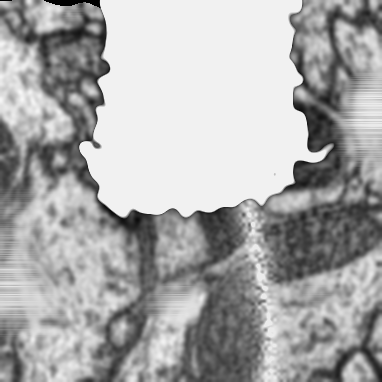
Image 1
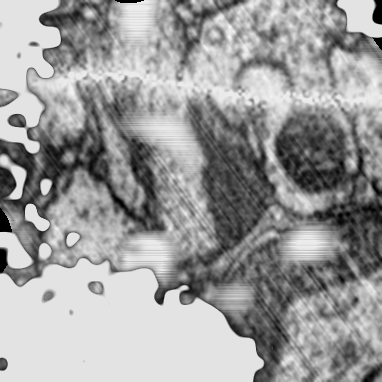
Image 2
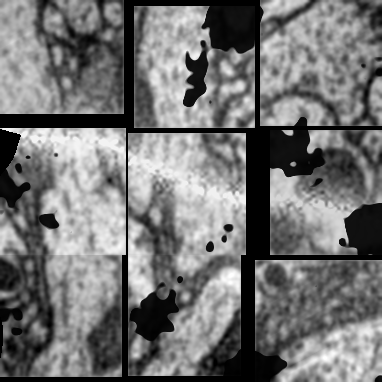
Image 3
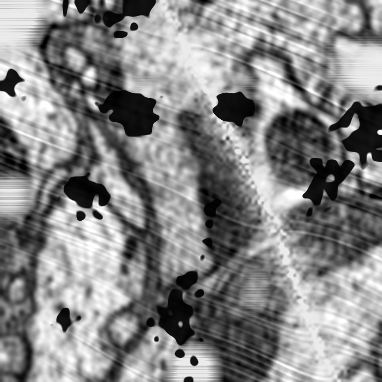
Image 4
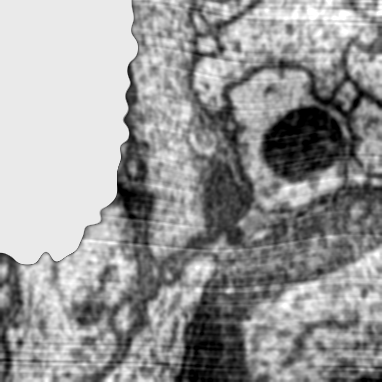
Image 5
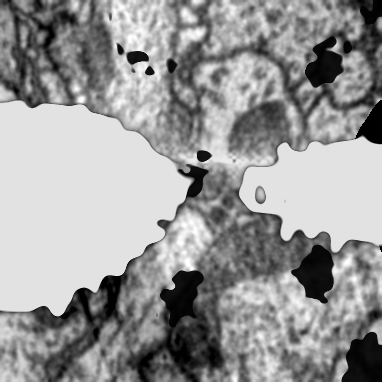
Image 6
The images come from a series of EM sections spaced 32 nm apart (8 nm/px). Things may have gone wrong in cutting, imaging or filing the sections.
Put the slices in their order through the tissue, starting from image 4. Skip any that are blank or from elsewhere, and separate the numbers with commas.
4, 2, 1, 5, 3, 6

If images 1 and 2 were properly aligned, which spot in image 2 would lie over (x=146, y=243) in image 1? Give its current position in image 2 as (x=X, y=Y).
(x=152, y=229)

